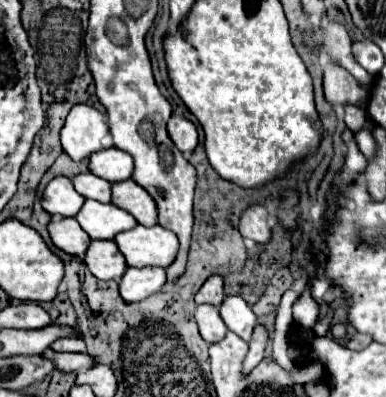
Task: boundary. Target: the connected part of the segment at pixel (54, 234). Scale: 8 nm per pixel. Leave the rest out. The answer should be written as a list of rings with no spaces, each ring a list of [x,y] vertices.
[[[59,218],[59,220],[51,220],[49,226],[49,236],[53,240],[53,244],[77,258],[83,258],[87,246],[91,244],[91,238],[83,232],[83,228],[77,224],[75,218]]]

